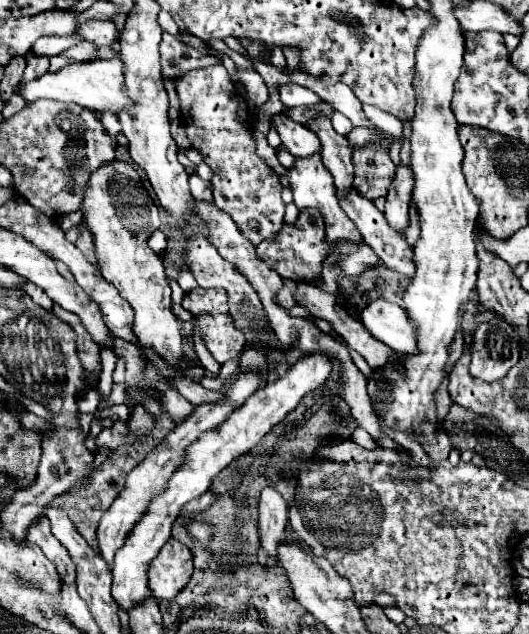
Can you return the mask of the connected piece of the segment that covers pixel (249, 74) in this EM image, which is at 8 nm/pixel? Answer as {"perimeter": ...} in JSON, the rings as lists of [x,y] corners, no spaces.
{"perimeter":[[[238,69],[238,83],[250,93],[250,99],[256,105],[268,101],[268,87],[256,69]]]}

